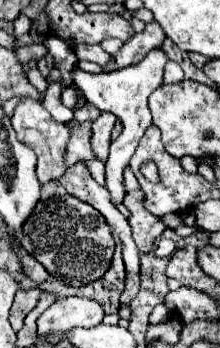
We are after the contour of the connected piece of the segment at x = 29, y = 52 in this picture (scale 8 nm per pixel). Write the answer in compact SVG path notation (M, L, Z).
M34 42L30 46L24 46L24 48L16 50L16 56L18 56L20 64L28 64L32 60L40 60L40 58L44 58L44 54L46 54L46 46L42 42Z

